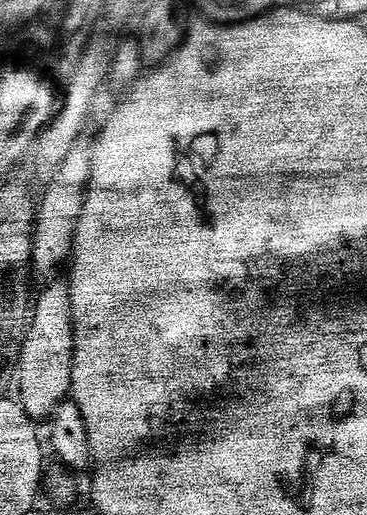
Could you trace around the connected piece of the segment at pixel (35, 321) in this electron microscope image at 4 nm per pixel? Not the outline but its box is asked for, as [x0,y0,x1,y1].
[17,279,74,421]

